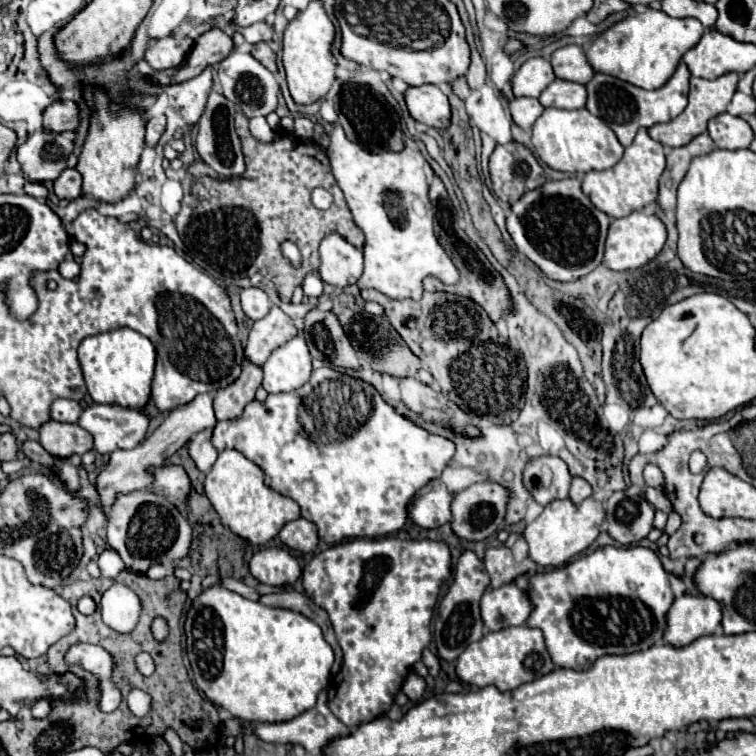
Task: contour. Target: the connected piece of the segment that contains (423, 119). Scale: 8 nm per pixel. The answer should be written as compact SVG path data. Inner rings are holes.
M436 85L408 87L404 99L410 115L416 121L436 127L440 131L450 127L450 103L448 97Z

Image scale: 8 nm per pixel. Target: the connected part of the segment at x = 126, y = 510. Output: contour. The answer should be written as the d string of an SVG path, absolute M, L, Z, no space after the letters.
M148 489L124 493L116 497L114 505L108 511L108 545L116 549L126 563L126 569L134 573L146 573L146 569L160 561L176 561L186 557L192 529L190 523L180 515L180 511L158 493Z

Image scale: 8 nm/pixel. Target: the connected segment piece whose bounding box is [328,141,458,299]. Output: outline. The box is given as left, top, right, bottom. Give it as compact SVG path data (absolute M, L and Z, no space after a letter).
M334 143L328 147L331 171L338 181L338 187L344 191L346 205L354 217L354 223L364 231L364 273L358 281L360 289L376 289L392 299L418 299L422 295L422 279L428 275L438 277L446 285L454 285L458 281L458 269L452 259L446 255L442 245L438 243L432 227L432 205L428 199L428 177L426 177L426 159L418 149L404 149L400 153L382 151L370 153L358 143Z

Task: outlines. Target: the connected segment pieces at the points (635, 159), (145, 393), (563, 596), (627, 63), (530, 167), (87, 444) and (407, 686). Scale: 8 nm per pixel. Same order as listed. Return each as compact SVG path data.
M640 129L636 133L636 139L630 147L626 147L624 151L624 157L612 167L612 169L604 169L604 171L588 171L584 175L584 181L582 181L582 191L590 197L590 201L594 203L594 207L598 207L600 211L604 211L608 217L626 217L630 215L632 211L638 211L642 207L646 207L648 203L656 201L658 197L658 179L662 175L666 167L666 157L664 157L664 145L654 141L650 135L648 135L648 129Z
M122 327L94 337L86 337L78 347L78 359L84 371L86 387L94 403L120 405L124 409L146 409L152 399L152 379L156 367L156 349L152 341L134 329Z
M600 547L560 569L530 577L528 595L534 603L534 611L528 617L528 625L542 629L546 647L556 665L576 671L590 669L590 665L606 653L634 653L664 641L666 615L674 601L668 577L670 573L662 567L658 555L648 547Z
M646 9L646 13L622 19L602 31L596 41L592 41L586 55L596 73L618 77L642 89L658 89L672 77L682 55L700 41L702 33L704 27L698 19L674 19L664 11Z
M510 141L506 145L496 145L490 155L490 179L494 195L500 201L506 199L508 203L514 203L522 193L544 185L546 173L528 147Z
M46 421L40 425L40 443L42 447L56 457L70 457L74 453L84 455L94 449L92 435L82 429L78 423L58 423Z
M412 671L412 673L406 677L406 681L404 681L404 685L402 685L402 691L408 695L410 701L420 701L420 699L424 697L424 691L426 691L426 681Z

